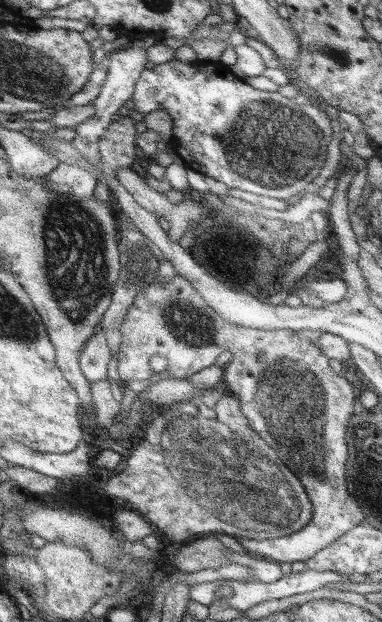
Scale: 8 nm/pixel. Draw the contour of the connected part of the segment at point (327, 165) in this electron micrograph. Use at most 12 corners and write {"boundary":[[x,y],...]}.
{"boundary":[[219,61],[146,67],[187,169],[287,199],[335,176],[328,139]]}

